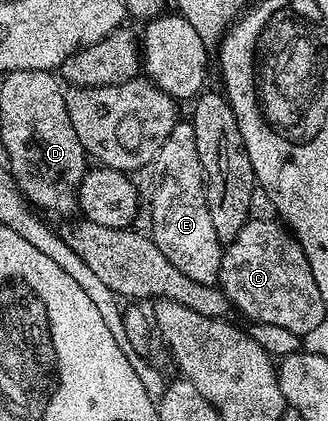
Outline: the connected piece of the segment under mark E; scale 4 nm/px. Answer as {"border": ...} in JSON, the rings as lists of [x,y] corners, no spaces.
{"border":[[[190,120],[176,121],[173,131],[169,131],[169,139],[165,139],[165,143],[161,143],[159,154],[153,162],[154,169],[155,190],[151,193],[151,229],[149,228],[151,240],[157,243],[161,255],[165,255],[165,259],[169,259],[169,263],[173,263],[173,267],[177,267],[177,271],[181,271],[189,279],[195,279],[197,283],[216,284],[219,280],[225,247],[217,239],[217,230],[213,228],[213,219],[209,219],[203,168],[201,159],[197,155],[197,135]]]}

